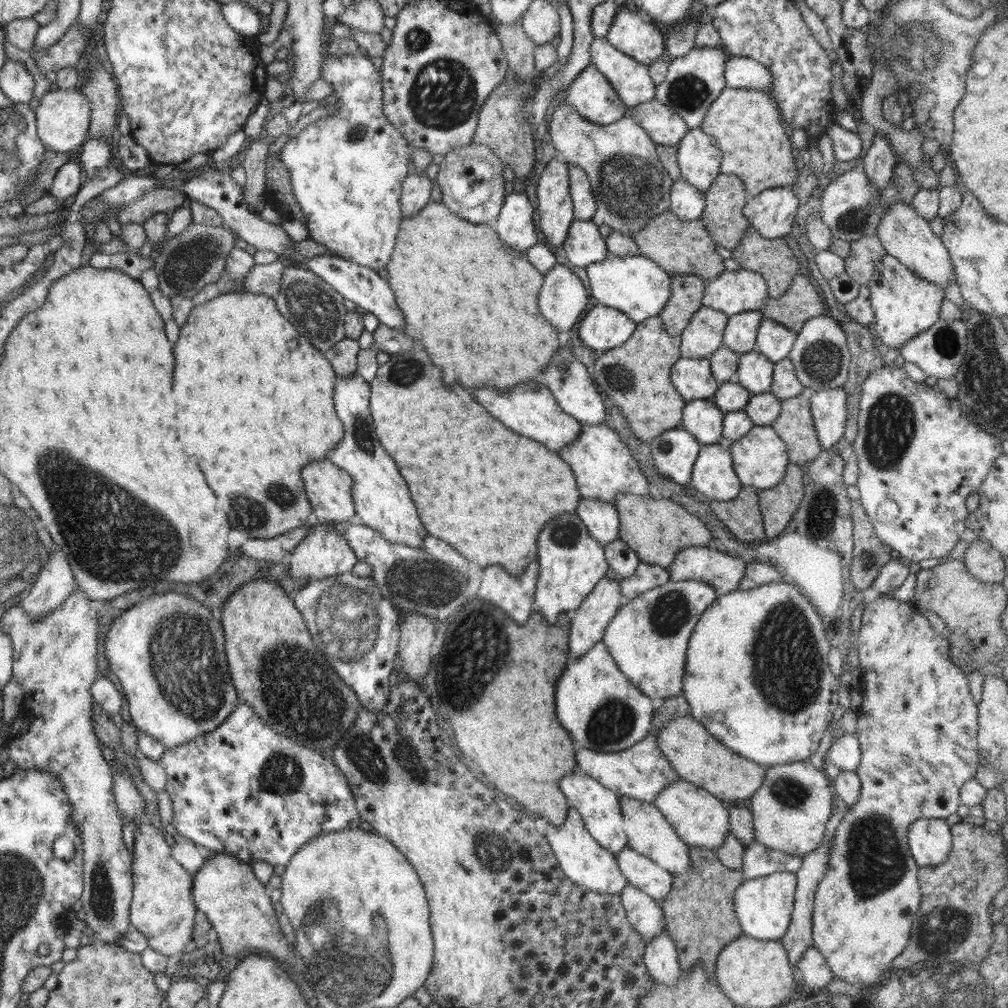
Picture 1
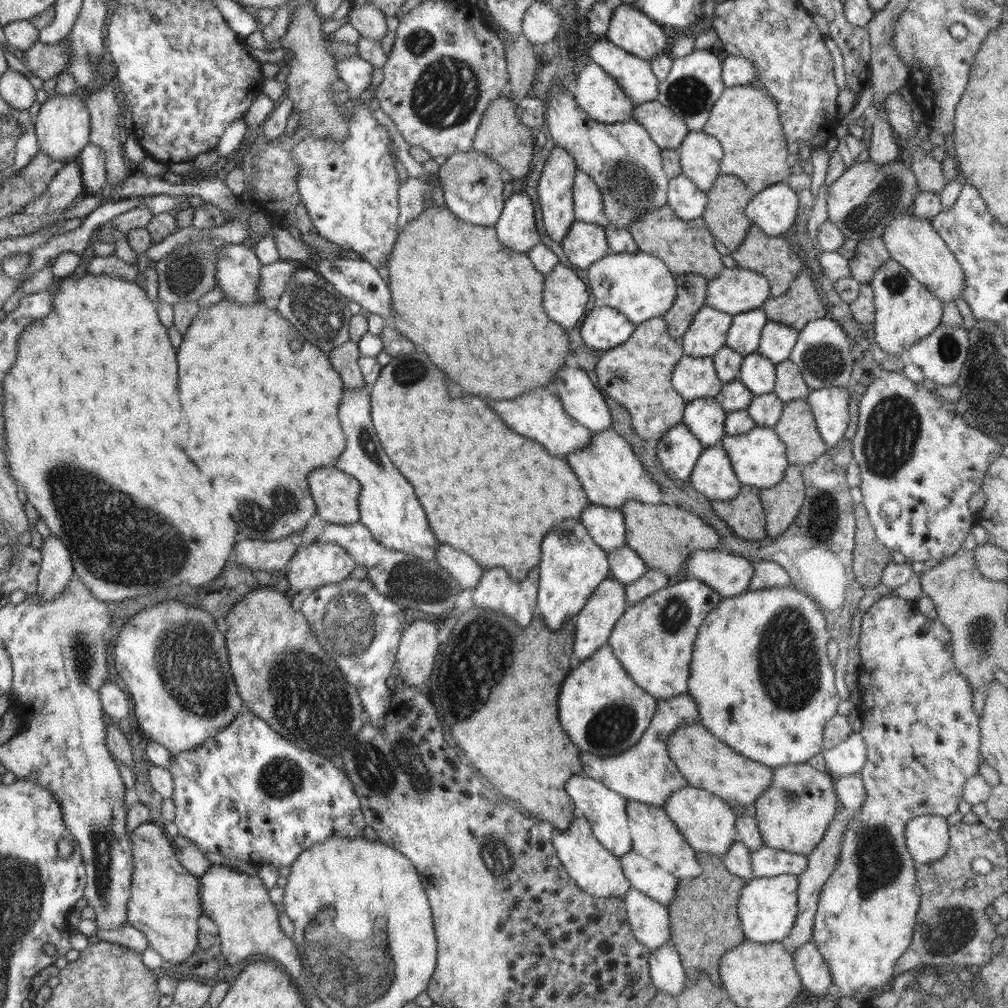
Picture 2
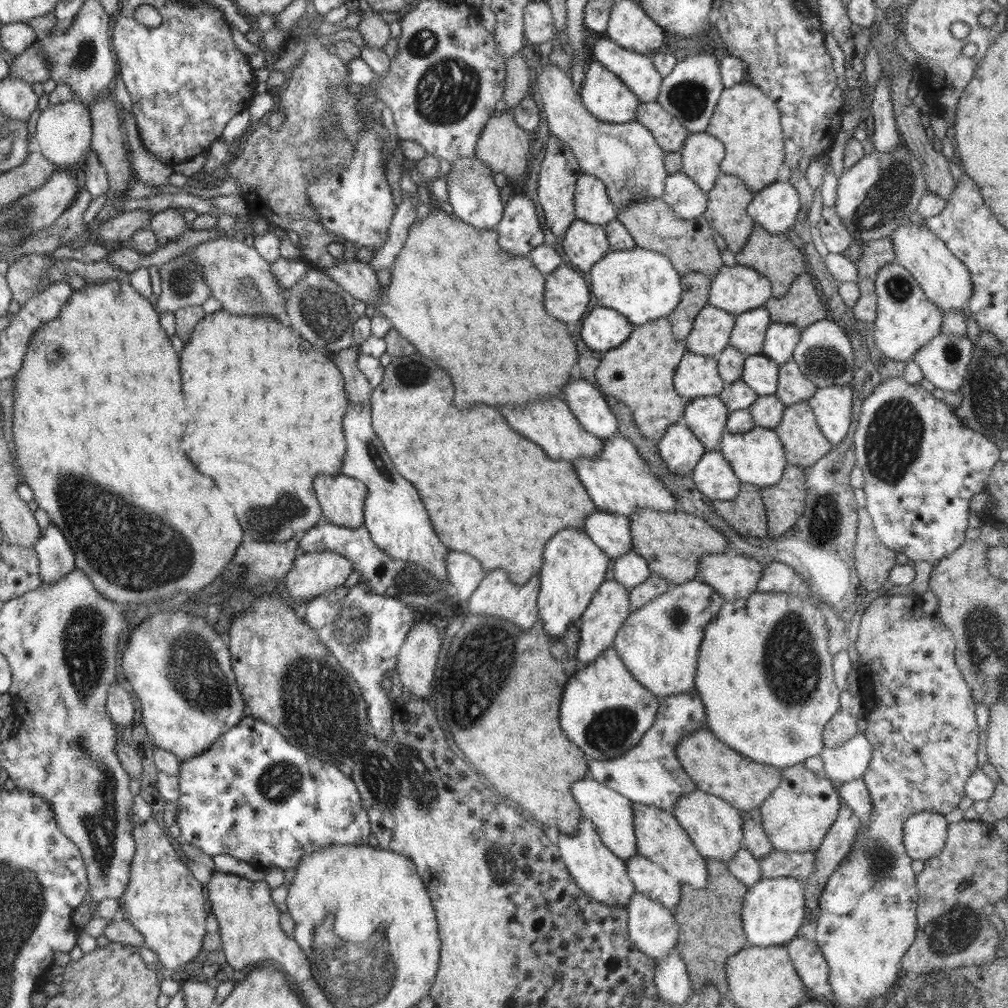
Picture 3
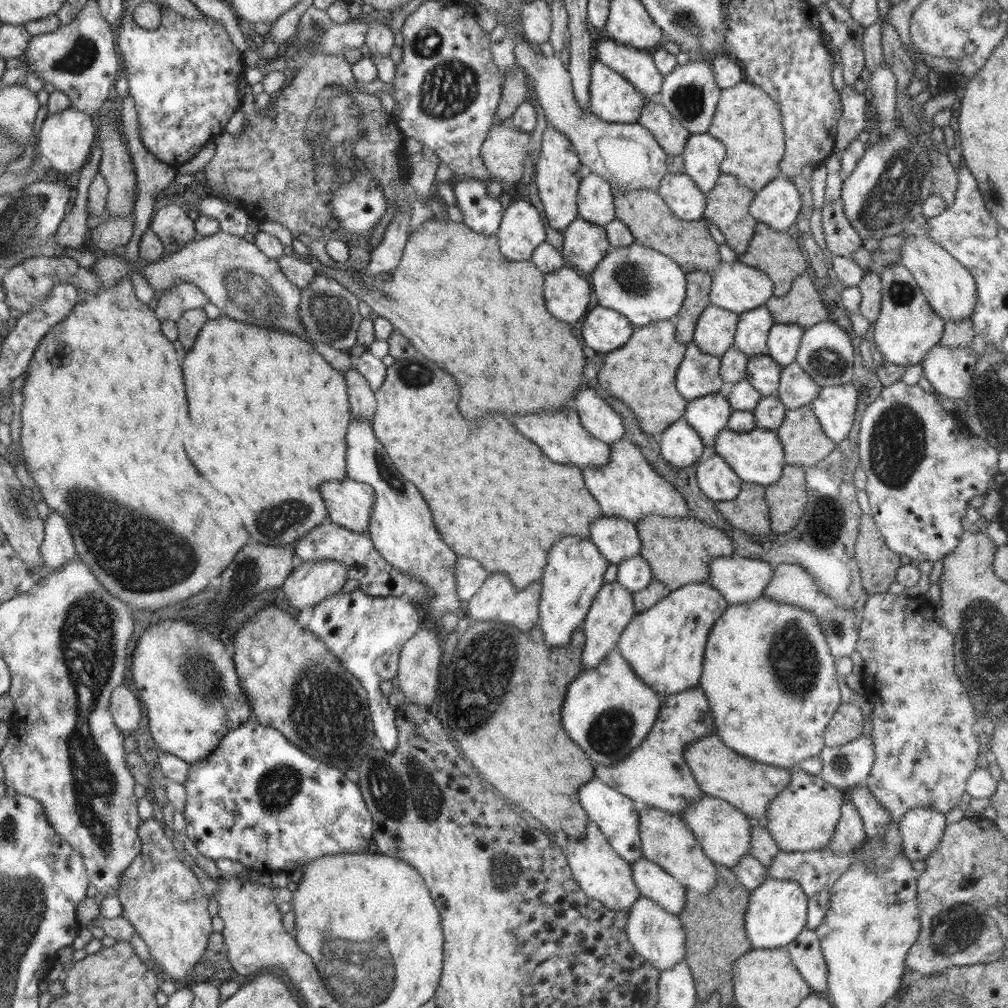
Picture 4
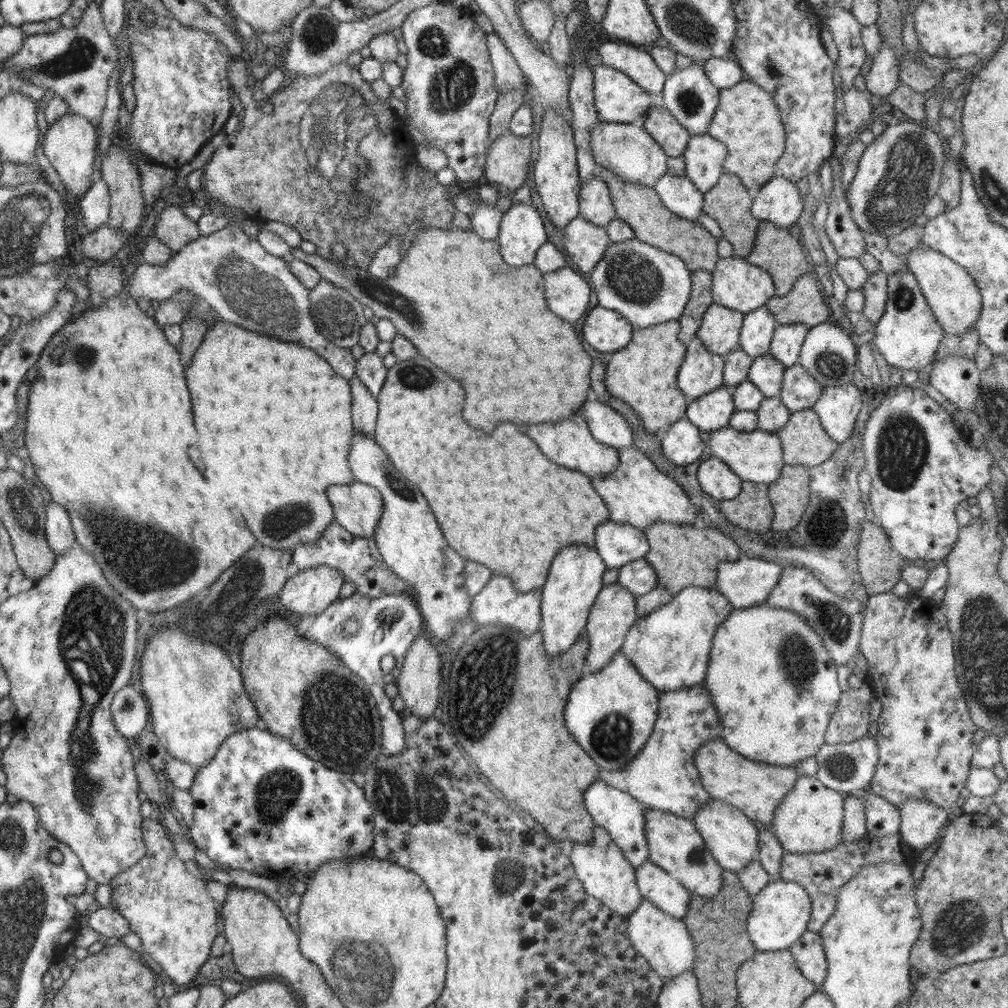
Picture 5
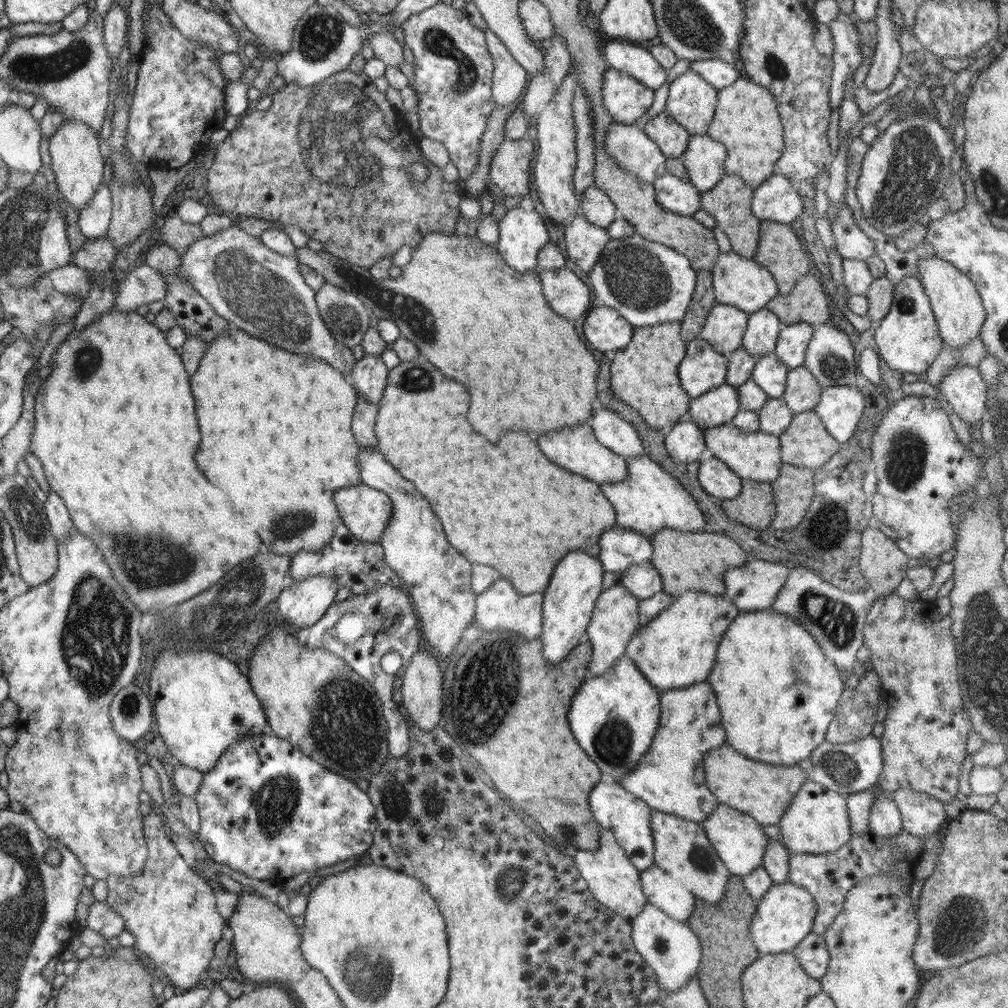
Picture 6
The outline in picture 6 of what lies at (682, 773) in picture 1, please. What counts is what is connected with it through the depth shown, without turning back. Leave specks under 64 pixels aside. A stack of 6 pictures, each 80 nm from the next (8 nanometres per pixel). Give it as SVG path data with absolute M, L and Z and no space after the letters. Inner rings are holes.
M727 742L706 751L703 769L707 787L722 804L755 818L756 822L763 825L778 824L791 798L810 777L810 773L799 765L782 766L756 761L740 754Z

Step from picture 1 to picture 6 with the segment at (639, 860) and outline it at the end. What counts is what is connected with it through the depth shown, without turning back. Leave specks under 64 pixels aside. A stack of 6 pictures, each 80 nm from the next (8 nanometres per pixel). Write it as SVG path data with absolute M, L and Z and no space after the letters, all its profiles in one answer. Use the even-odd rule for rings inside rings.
M655 864L641 871L640 878L648 903L657 906L674 920L687 922L694 912L695 894Z

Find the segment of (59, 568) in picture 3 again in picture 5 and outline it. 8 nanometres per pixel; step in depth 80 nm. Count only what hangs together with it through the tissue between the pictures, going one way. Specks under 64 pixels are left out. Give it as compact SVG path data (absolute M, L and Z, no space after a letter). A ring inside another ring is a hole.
M51 501L46 506L47 512L45 533L48 546L56 557L66 554L75 543L75 534L66 509L57 502Z

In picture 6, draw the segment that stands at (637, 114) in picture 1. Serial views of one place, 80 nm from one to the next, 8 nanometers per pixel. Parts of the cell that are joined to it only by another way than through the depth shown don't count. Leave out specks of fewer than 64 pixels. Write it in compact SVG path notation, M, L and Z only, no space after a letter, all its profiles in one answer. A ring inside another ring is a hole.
M667 112L658 113L658 116L648 121L642 130L658 145L667 160L681 158L691 137Z

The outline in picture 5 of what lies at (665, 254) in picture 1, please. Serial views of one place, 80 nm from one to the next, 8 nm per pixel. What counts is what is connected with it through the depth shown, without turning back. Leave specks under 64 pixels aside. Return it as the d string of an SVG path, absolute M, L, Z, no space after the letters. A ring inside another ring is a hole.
M600 167L599 170L598 177L608 185L616 218L622 219L634 230L636 239L658 247L660 250L669 251L670 254L676 254L686 263L688 270L707 270L711 273L716 268L717 262L721 259L716 251L718 240L697 220L686 220L670 212L662 204L654 187L622 180L617 174L604 167Z

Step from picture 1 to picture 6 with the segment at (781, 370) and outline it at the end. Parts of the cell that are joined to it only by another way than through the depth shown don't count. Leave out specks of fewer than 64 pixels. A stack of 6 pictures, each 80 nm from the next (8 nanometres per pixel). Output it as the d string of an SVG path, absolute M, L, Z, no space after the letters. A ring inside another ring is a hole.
M804 366L789 370L786 388L781 397L794 414L813 410L820 395L820 383Z

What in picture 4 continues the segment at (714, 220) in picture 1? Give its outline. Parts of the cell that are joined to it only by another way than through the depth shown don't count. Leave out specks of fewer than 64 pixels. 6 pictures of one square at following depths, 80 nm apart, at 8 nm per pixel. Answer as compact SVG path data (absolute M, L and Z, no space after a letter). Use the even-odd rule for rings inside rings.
M722 172L718 177L716 186L706 193L707 203L703 212L703 218L718 227L718 230L725 237L725 243L738 256L746 252L758 224L757 220L752 218L752 215L749 213L749 206L754 200L755 193L755 191L746 188L739 178Z

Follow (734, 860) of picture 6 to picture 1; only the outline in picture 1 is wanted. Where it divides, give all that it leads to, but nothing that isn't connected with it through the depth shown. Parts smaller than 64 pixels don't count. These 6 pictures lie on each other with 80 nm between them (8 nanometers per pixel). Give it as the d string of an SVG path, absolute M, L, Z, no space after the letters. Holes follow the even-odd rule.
M678 779L663 788L653 803L674 827L676 834L690 847L717 851L726 835L730 834L729 812L722 805L722 800L684 779Z

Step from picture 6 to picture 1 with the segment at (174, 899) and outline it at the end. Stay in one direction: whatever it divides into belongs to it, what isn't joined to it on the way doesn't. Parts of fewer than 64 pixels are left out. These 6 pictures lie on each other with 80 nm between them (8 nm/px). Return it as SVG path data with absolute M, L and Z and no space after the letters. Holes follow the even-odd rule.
M147 820L134 828L133 895L129 921L146 938L150 948L171 957L180 954L192 938L197 907L192 898L193 875L172 857L163 832Z

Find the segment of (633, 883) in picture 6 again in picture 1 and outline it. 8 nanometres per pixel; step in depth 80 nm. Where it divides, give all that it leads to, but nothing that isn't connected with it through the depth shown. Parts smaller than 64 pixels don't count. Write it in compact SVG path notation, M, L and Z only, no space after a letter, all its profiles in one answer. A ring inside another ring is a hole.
M575 808L568 809L568 816L560 826L549 823L545 837L557 858L559 867L572 882L598 894L620 894L621 890L628 885L628 881L617 865L616 855L599 846L592 838Z

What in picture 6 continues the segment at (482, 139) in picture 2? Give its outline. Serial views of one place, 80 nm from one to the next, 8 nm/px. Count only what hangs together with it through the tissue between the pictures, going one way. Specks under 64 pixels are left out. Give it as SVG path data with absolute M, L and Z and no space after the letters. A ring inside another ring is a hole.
M505 138L496 149L489 180L500 188L505 198L529 193L533 148L531 139Z

